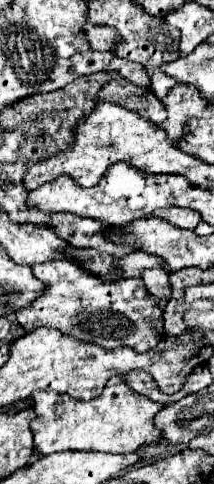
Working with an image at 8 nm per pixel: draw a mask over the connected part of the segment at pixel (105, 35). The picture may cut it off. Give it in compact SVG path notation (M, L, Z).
M85 23L83 25L83 31L87 33L89 43L97 51L111 51L113 45L115 45L115 41L117 41L117 31L113 31L111 27L105 27L105 25Z

